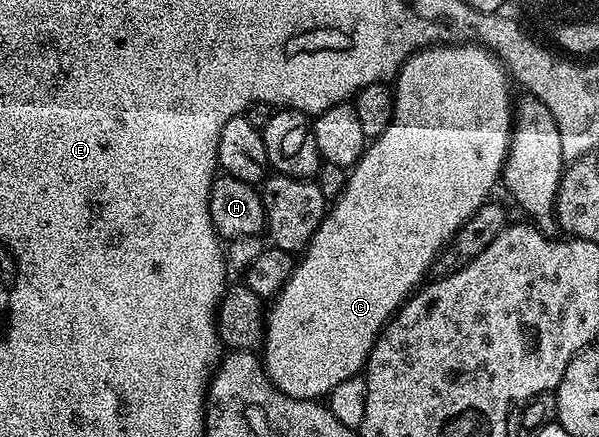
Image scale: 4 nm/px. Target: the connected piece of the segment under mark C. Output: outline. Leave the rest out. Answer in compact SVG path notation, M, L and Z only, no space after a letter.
M462 41L452 45L425 47L416 51L402 66L395 76L393 92L393 116L387 129L376 136L366 146L360 161L348 172L345 187L336 199L332 200L327 214L312 241L303 254L296 260L291 277L281 286L281 294L272 300L265 321L265 342L263 344L263 362L269 373L269 380L276 385L284 395L292 399L316 399L328 396L343 381L361 375L373 346L381 338L385 324L401 310L402 303L414 294L426 282L425 274L434 270L438 255L452 243L457 231L485 203L490 202L493 186L498 186L505 170L505 159L509 155L509 142L513 136L513 116L515 114L515 99L509 96L510 76L507 74L500 59L484 47Z

